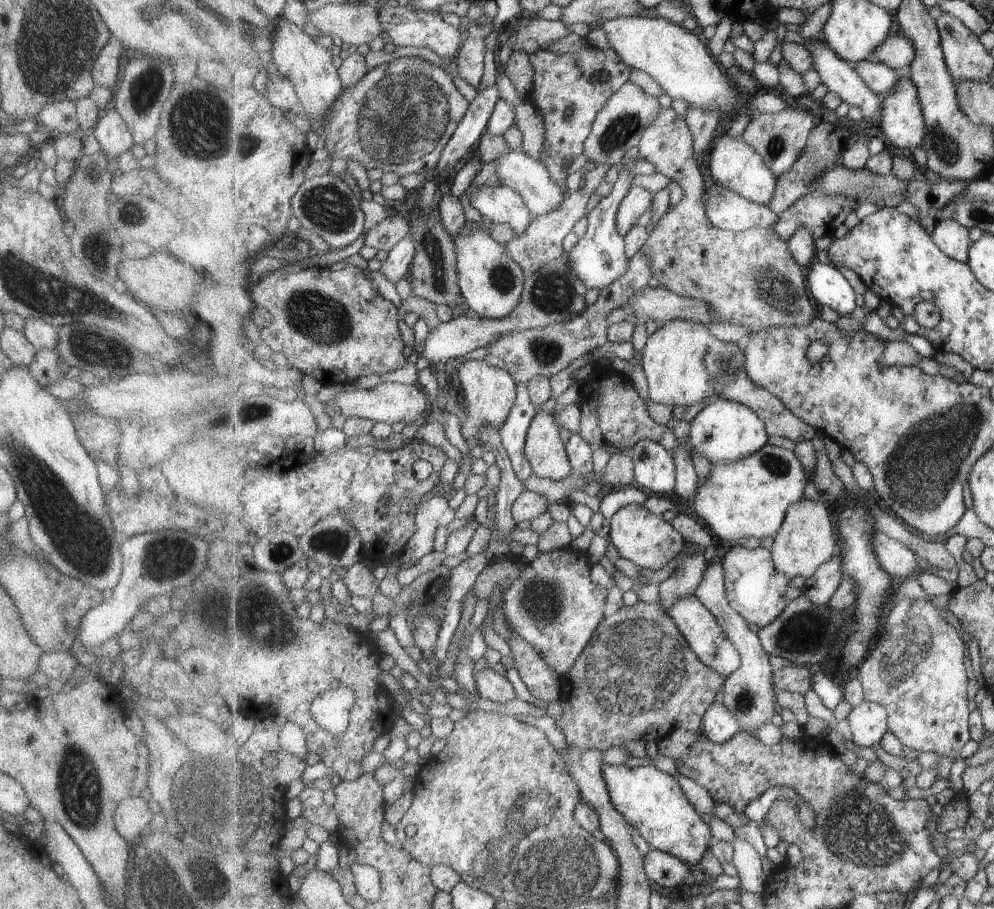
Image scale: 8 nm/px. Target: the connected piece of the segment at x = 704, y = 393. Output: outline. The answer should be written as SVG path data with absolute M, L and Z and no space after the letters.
M685 319L661 324L650 335L641 356L649 382L649 398L675 408L690 407L711 396L721 396L746 364L744 342L721 341L711 334L706 324Z

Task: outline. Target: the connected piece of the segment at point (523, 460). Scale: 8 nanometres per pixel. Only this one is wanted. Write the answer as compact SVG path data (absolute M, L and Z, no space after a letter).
M528 383L517 385L518 400L500 428L500 438L511 457L518 477L524 482L534 474L534 468L526 455L526 438L531 423L538 413L538 407L532 401Z

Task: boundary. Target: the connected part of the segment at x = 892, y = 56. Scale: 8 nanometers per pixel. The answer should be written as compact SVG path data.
M903 34L890 36L882 46L874 50L871 60L887 64L891 68L902 70L915 60L914 42Z

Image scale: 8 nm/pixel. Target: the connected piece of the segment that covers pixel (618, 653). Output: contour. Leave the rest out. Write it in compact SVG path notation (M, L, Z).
M641 600L605 617L576 665L561 678L564 713L556 722L567 744L583 750L602 751L609 750L611 746L625 750L623 744L628 740L658 743L677 729L695 734L701 732L706 712L714 704L715 696L724 690L727 680L698 658L661 602L647 604Z

